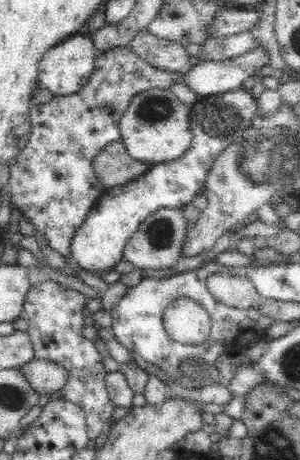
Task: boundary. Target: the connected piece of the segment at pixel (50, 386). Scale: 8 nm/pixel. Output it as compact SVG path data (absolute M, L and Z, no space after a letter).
M33 358L25 365L21 365L19 370L23 370L31 388L39 395L51 394L63 389L69 379L69 372L65 368L49 360Z

